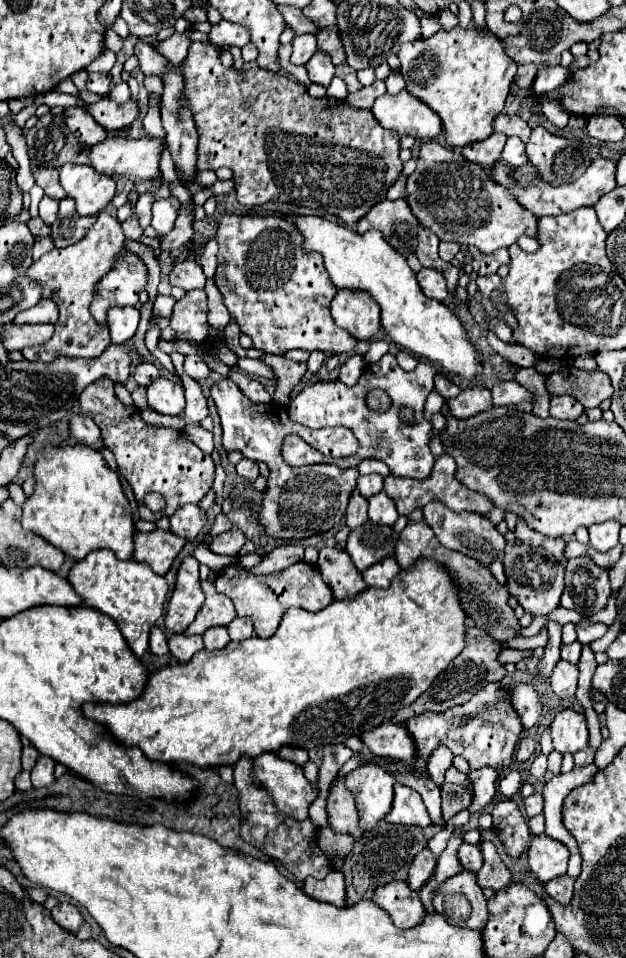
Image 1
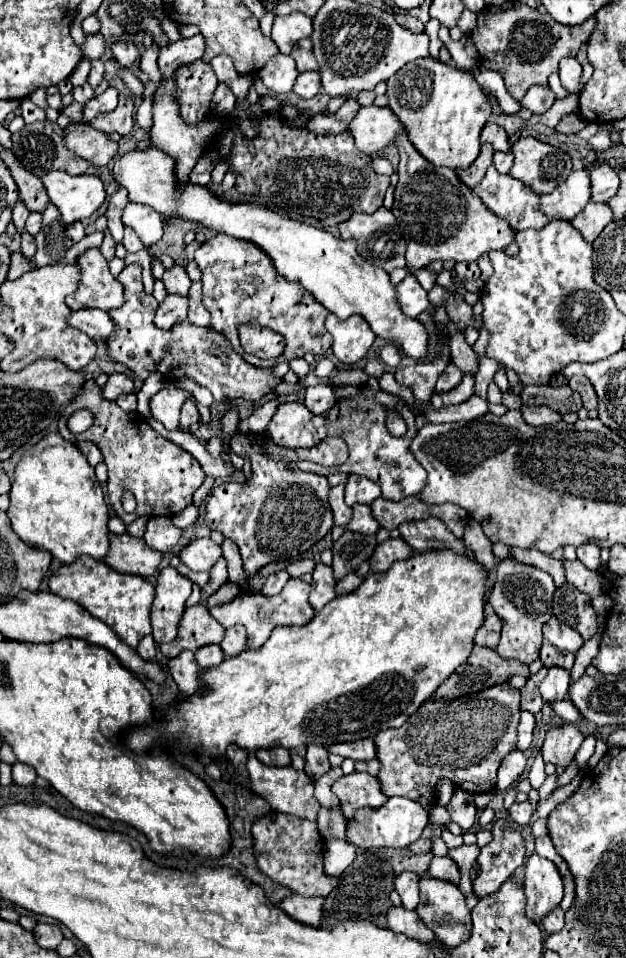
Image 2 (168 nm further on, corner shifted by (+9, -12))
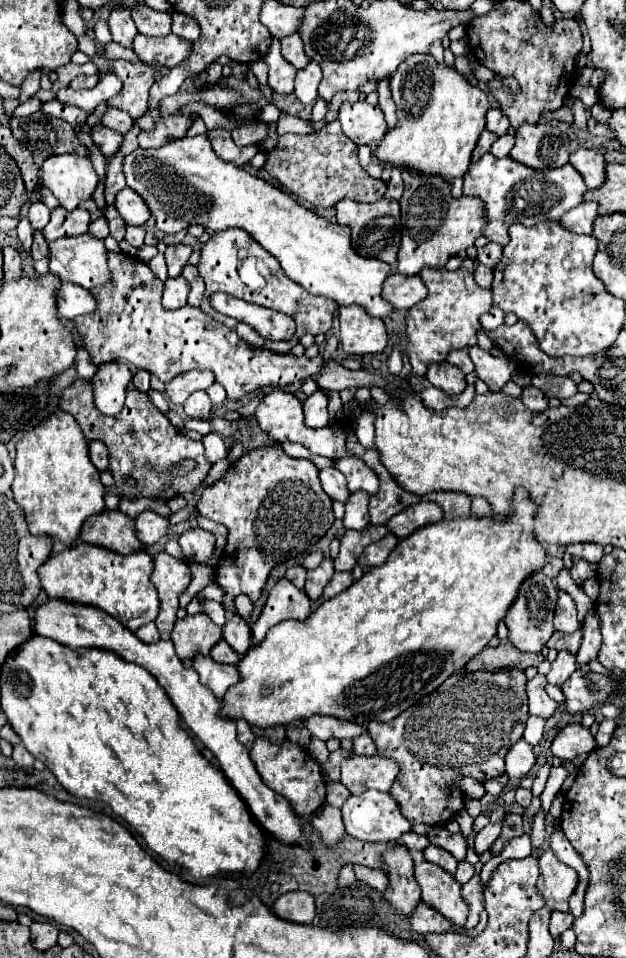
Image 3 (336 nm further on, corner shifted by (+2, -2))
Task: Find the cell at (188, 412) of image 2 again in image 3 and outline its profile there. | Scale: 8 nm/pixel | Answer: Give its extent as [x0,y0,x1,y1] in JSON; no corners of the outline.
[184,392,212,418]

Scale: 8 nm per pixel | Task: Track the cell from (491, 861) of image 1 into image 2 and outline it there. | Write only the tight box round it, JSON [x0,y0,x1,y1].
[447,846,479,894]

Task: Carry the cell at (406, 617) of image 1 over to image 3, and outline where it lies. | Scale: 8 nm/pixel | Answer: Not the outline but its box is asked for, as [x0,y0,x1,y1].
[220,490,546,728]

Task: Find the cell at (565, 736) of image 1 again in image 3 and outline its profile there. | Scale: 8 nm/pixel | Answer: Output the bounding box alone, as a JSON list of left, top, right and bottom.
[552,724,596,760]

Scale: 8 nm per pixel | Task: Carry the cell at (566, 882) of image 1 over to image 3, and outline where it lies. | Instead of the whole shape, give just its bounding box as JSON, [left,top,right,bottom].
[550,912,574,938]

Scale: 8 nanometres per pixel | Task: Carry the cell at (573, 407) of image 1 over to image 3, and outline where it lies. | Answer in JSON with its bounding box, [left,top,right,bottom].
[520,386,548,412]

